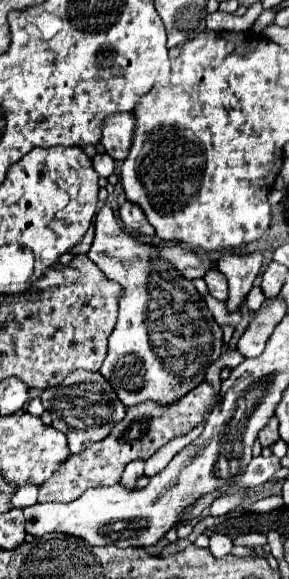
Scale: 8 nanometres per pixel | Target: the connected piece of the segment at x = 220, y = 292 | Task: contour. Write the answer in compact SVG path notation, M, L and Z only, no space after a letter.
M209 269L205 275L205 283L209 287L209 293L217 297L219 301L226 301L228 298L228 285L225 276L217 269Z

